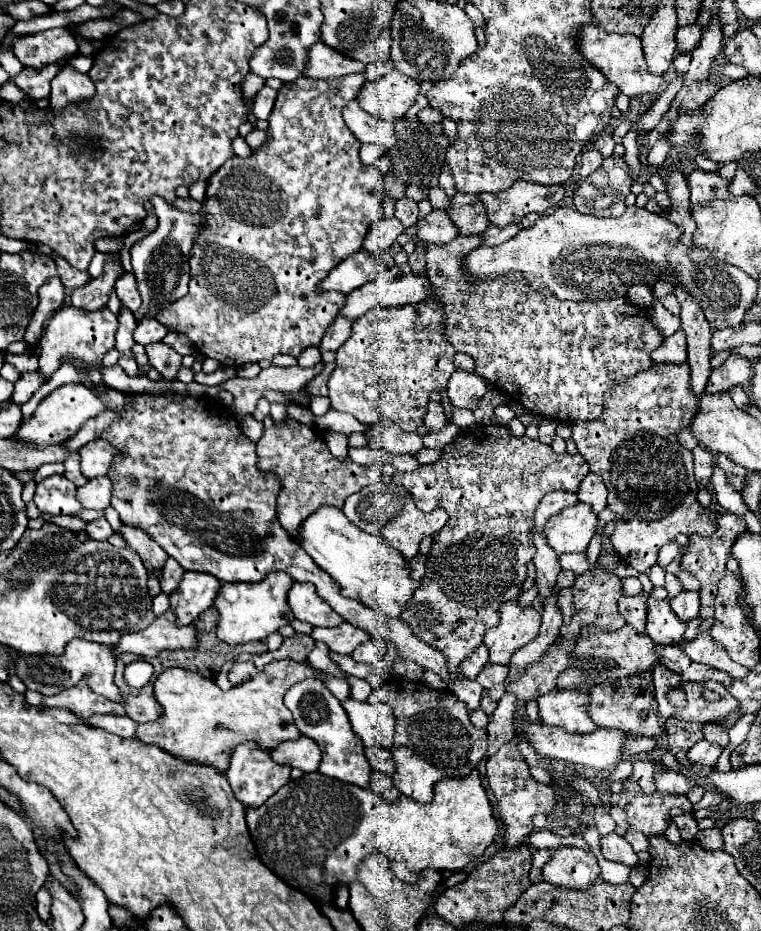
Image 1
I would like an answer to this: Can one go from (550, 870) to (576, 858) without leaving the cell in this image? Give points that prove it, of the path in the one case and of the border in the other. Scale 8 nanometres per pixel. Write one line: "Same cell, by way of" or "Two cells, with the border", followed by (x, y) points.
Same cell, by way of (563, 865)

